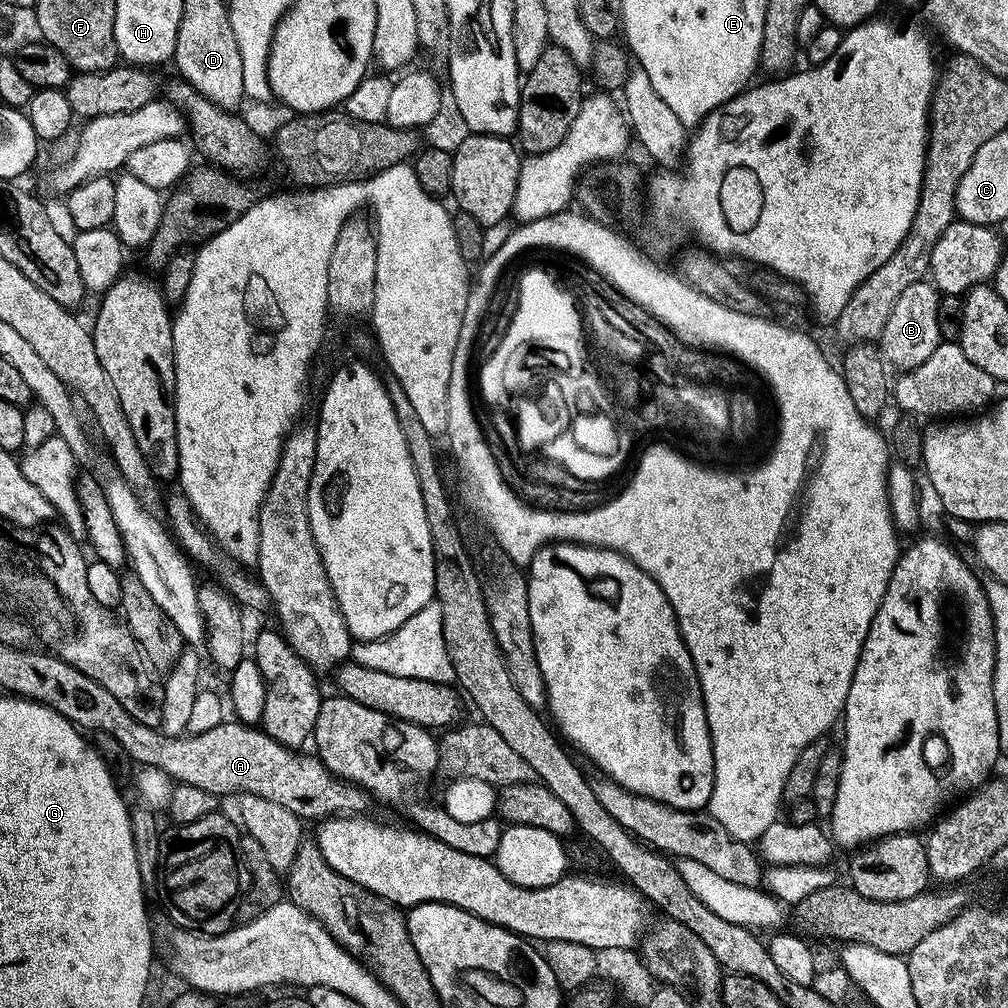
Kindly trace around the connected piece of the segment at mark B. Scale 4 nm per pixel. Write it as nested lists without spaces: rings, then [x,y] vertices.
[[[923,279],[914,282],[914,286],[906,286],[898,302],[894,302],[894,310],[890,310],[890,318],[886,318],[886,326],[878,341],[880,355],[893,369],[907,370],[922,366],[922,362],[926,362],[926,358],[930,358],[930,354],[934,354],[941,344],[938,330],[940,298],[941,293],[927,279]]]

